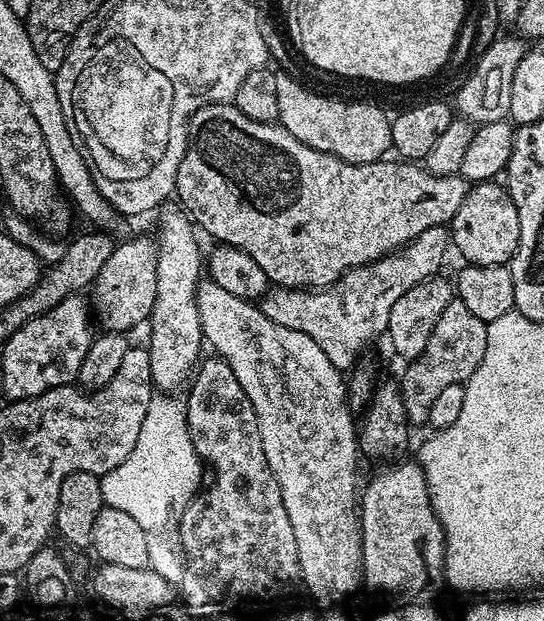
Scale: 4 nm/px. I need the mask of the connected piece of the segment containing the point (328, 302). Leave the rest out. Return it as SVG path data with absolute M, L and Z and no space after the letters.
M447 226L428 227L428 231L409 241L397 253L350 269L325 289L275 288L274 321L280 323L280 327L304 331L304 335L310 336L338 369L349 370L362 357L360 355L369 347L370 341L386 333L388 315L392 315L396 299L400 299L404 291L412 291L416 283L435 276L441 270L438 268L446 257L446 248L449 250L451 245Z

